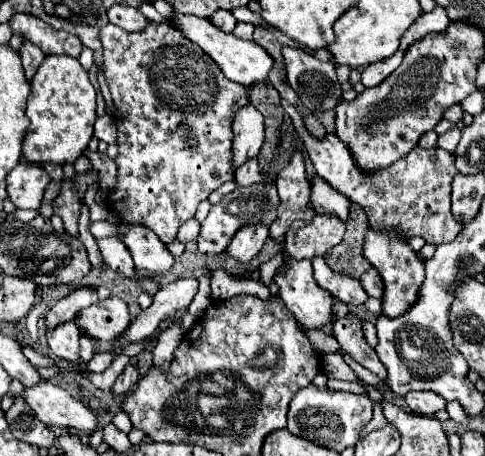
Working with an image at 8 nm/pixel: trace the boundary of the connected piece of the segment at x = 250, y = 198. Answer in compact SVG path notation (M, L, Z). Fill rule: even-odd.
M275 182L251 184L251 186L245 186L245 188L237 188L235 192L227 194L217 206L211 206L209 216L201 222L201 232L199 232L199 238L197 238L199 252L209 256L209 258L221 256L239 228L249 226L249 224L271 226L277 220L279 204L281 204L281 200L279 200Z

